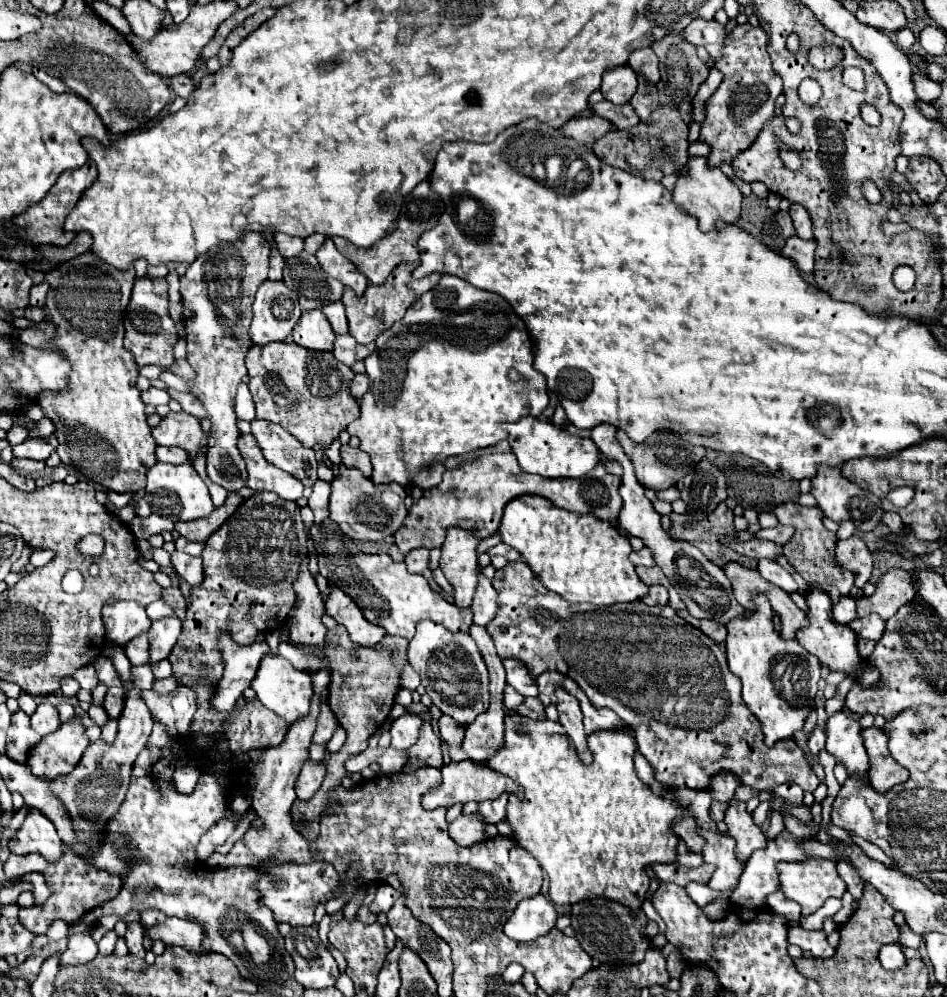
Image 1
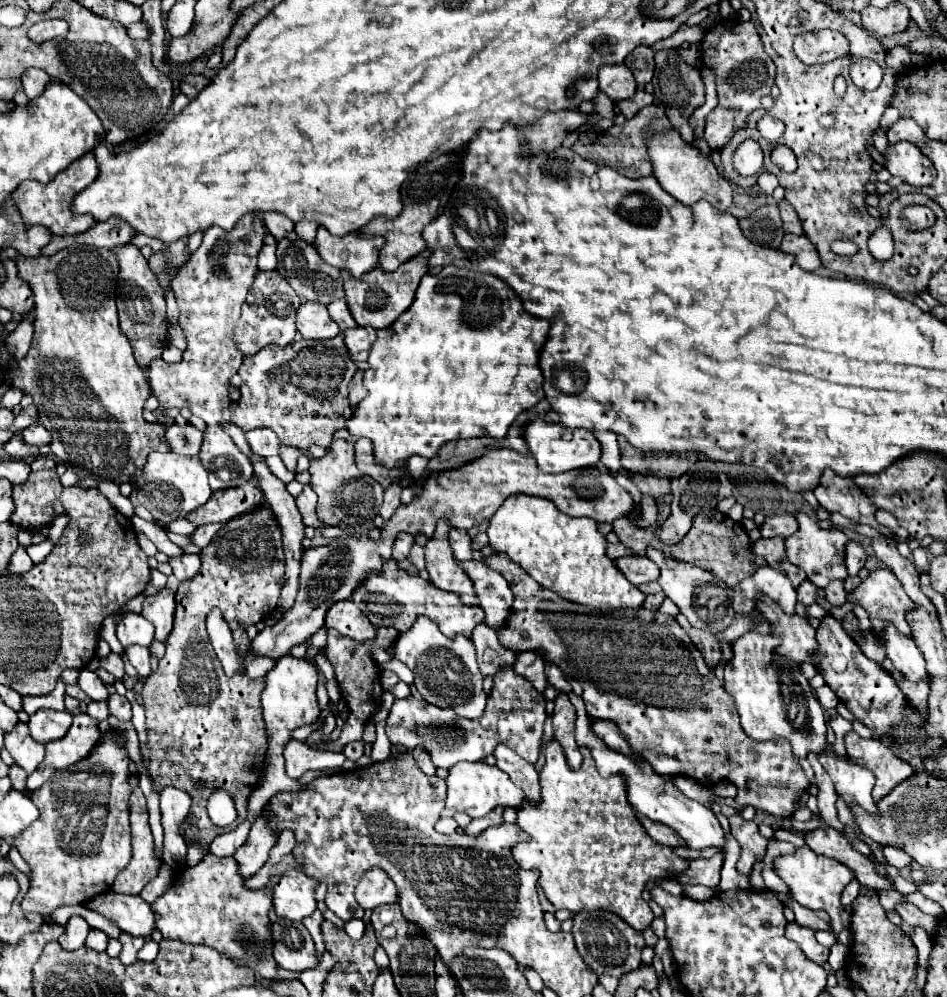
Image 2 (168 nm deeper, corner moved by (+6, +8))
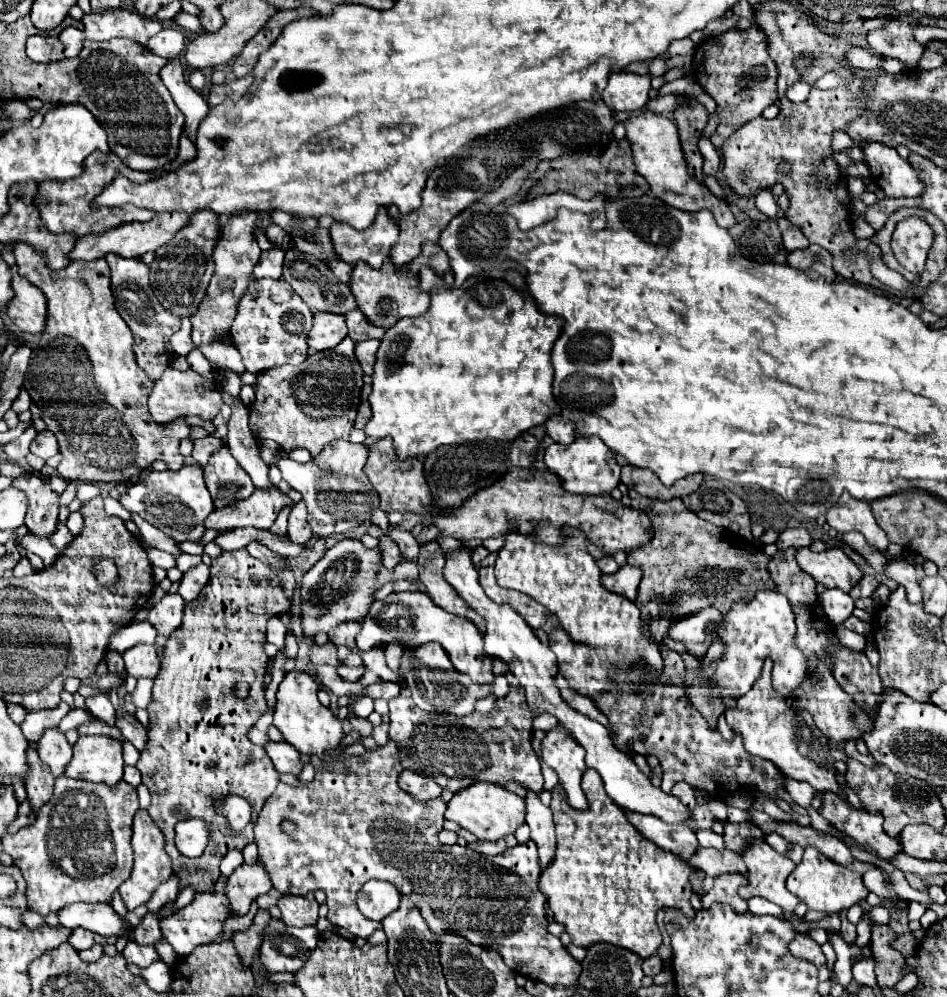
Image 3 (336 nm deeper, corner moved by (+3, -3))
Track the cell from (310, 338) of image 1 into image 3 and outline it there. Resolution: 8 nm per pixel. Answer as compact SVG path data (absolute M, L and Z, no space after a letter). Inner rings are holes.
M316 313L314 327L308 335L308 345L312 351L326 351L336 347L346 337L344 315L334 313Z

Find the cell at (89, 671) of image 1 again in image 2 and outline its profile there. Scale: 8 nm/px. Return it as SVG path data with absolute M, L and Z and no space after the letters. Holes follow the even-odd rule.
M81 668L81 670L79 670L79 680L77 680L77 684L79 684L79 688L81 688L87 696L91 696L93 700L107 700L107 696L109 696L109 692L107 692L107 688L103 686L103 682L99 680L99 676L97 676L95 672L91 672L89 668Z

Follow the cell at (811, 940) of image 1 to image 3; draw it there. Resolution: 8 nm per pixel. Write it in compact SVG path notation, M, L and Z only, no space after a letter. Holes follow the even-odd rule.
M796 933L796 937L790 941L788 949L790 949L790 953L792 953L794 957L806 959L806 961L814 963L814 965L818 967L818 979L820 979L820 981L828 981L830 973L828 973L828 969L826 969L826 957L824 957L824 953L822 953L822 949L820 949L818 943L814 943L808 935Z

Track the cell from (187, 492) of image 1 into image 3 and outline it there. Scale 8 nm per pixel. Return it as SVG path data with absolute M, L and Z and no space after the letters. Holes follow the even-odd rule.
M184 465L178 471L154 471L146 477L140 477L124 495L120 495L120 505L130 513L138 513L150 525L162 529L166 535L182 541L198 541L204 535L204 521L214 511L214 503L210 499L210 491L204 485L202 467ZM174 485L174 487L170 487Z

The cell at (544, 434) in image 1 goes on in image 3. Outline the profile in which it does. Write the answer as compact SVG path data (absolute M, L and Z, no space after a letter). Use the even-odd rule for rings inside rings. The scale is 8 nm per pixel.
M598 437L576 439L572 445L552 443L544 453L544 463L552 473L562 477L564 489L570 493L606 495L620 485L620 465L616 463L616 455Z

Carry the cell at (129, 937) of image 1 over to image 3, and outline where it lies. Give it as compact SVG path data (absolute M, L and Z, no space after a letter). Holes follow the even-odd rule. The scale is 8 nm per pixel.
M130 941L130 943L126 945L126 949L124 949L122 955L124 955L124 959L126 959L128 963L138 965L140 969L146 969L150 963L154 963L154 961L160 959L160 955L156 953L154 947L142 947L142 945L136 945L134 941Z

